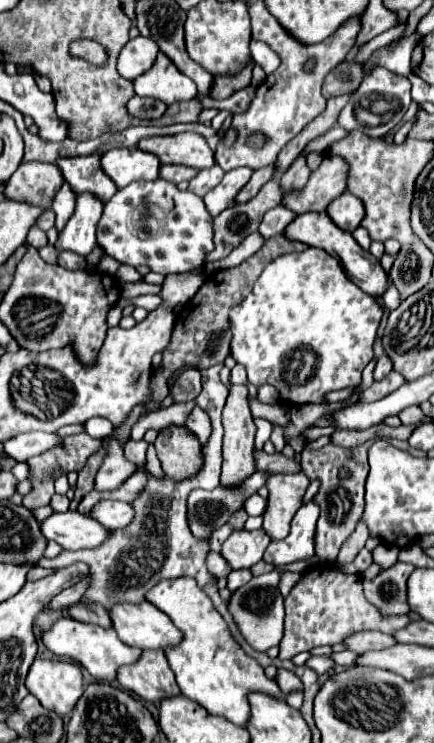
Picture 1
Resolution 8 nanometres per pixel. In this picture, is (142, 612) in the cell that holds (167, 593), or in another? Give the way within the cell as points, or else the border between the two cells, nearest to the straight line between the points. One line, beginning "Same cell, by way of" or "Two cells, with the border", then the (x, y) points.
Two cells, with the border (146, 600), (150, 601), (163, 613), (166, 613), (171, 618), (172, 624), (175, 624), (175, 627), (181, 633)

